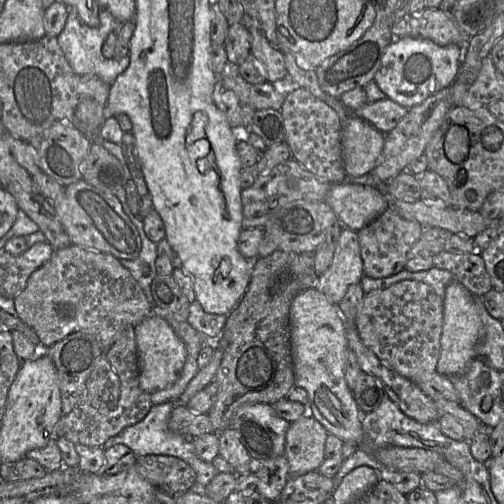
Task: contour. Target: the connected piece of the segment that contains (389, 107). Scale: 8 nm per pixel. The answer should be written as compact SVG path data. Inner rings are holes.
M386 97L376 102L365 103L360 108L349 111L368 121L386 135L407 114L408 109Z

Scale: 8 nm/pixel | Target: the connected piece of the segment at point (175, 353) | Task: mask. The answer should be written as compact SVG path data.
M153 314L134 327L139 365L139 386L145 392L171 387L181 376L187 357L186 344L162 317Z

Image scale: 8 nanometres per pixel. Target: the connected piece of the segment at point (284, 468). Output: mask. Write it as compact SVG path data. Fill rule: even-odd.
M281 455L265 460L251 458L250 470L258 477L257 491L267 500L276 503L290 478L286 457Z

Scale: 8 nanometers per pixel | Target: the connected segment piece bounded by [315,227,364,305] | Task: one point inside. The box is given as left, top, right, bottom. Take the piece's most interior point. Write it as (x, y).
(346, 268)

